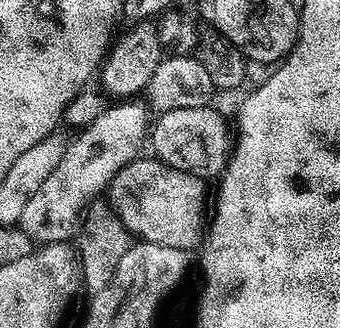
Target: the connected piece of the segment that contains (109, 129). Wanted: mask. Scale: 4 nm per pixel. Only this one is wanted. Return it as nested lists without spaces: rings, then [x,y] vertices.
[[[115,102],[112,108],[105,109],[72,144],[68,143],[64,147],[61,162],[57,162],[57,166],[53,166],[53,174],[49,174],[49,178],[45,178],[45,182],[41,182],[37,194],[33,194],[21,210],[18,227],[23,230],[24,234],[40,245],[45,245],[70,241],[78,233],[89,205],[106,193],[111,179],[126,164],[132,164],[133,161],[140,159],[142,152],[139,151],[142,150],[143,144],[145,148],[145,141],[149,136],[149,120],[147,124],[149,112],[142,103],[140,103],[141,105],[135,103],[139,102]]]

